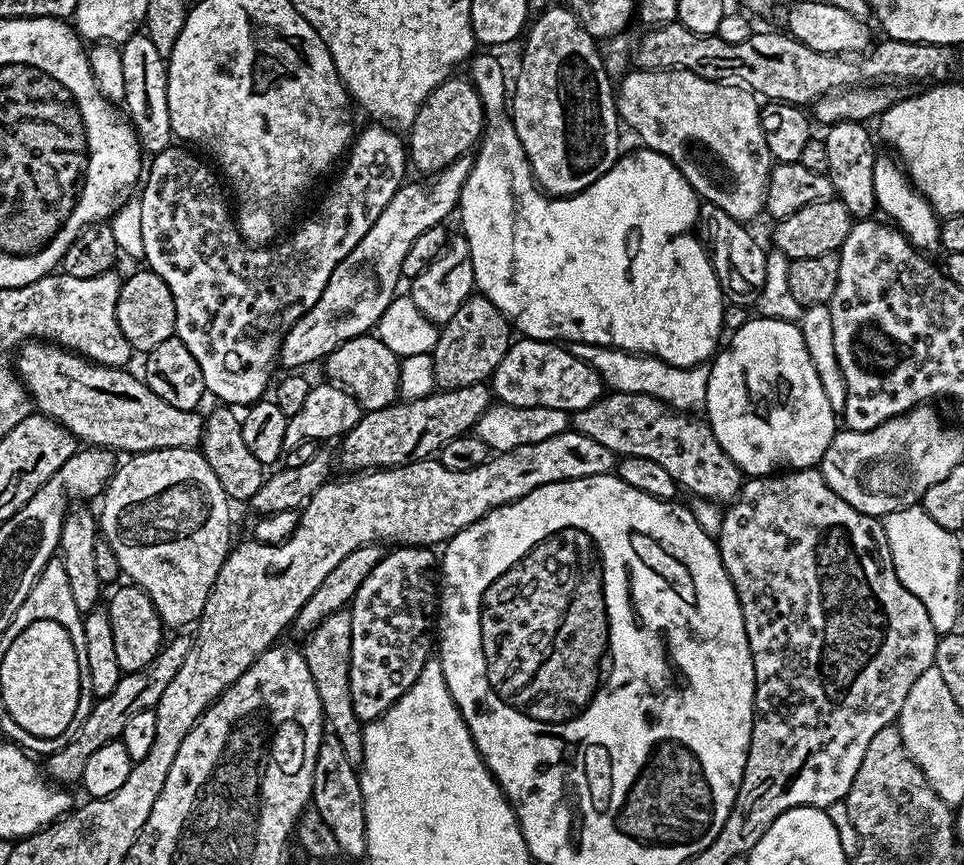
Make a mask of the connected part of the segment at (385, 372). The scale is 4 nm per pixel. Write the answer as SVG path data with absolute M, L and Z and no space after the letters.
M376 334L350 338L327 356L323 361L324 372L332 380L337 380L358 403L364 412L382 410L397 403L400 396L401 357L384 346Z

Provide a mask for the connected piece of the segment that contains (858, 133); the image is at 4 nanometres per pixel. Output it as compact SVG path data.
M843 120L831 125L822 139L826 146L827 175L832 183L835 199L846 206L853 221L867 220L877 211L876 195L874 194L874 166L878 149L877 141L867 132L863 123L854 120Z

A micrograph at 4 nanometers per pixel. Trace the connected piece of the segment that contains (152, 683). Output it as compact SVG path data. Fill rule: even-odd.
M188 634L173 635L176 637L173 640L171 637L145 668L137 672L123 673L118 686L114 686L112 693L108 696L99 697L95 701L96 704L91 705L91 712L85 718L85 724L81 726L80 732L75 733L73 740L65 748L58 749L56 753L47 757L47 775L57 785L69 786L68 784L74 783L75 780L77 783L83 777L86 762L90 762L90 754L94 754L94 750L100 749L101 746L106 746L106 742L123 737L124 727L130 719L130 714L138 714L147 708L155 709L156 703L162 698L162 693L166 690L166 686L170 686L174 674L178 674L182 662L186 662L186 654L190 654L192 649L193 637L184 635Z

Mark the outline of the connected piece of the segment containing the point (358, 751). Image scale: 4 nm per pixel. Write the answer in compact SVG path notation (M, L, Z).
M341 610L330 614L307 637L308 645L303 645L304 661L310 666L310 678L314 678L314 686L318 686L318 698L322 702L324 719L327 727L342 742L346 750L346 758L357 766L364 763L364 728L358 714L354 714L354 702L350 694L350 642L352 641L352 614L351 611Z

